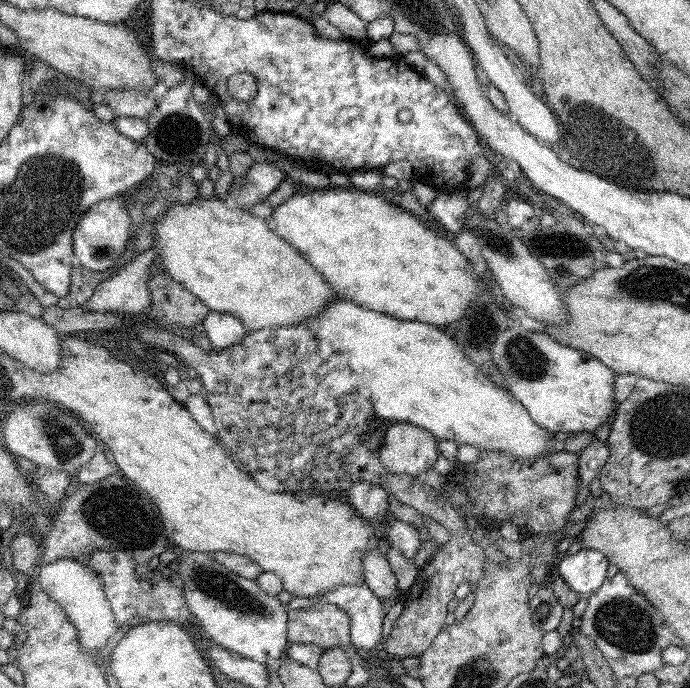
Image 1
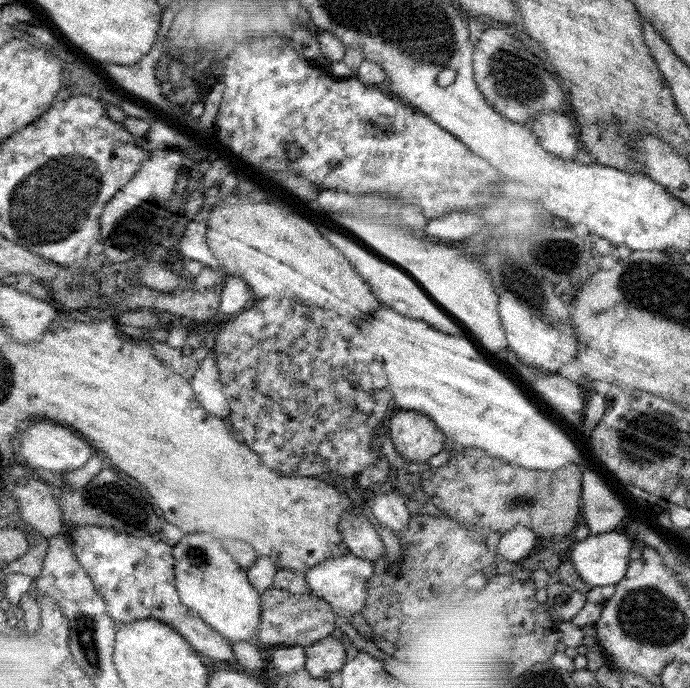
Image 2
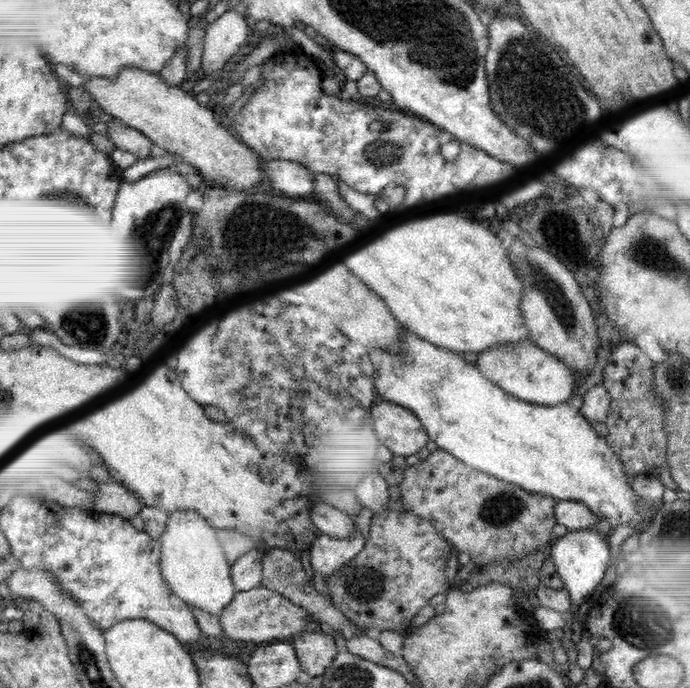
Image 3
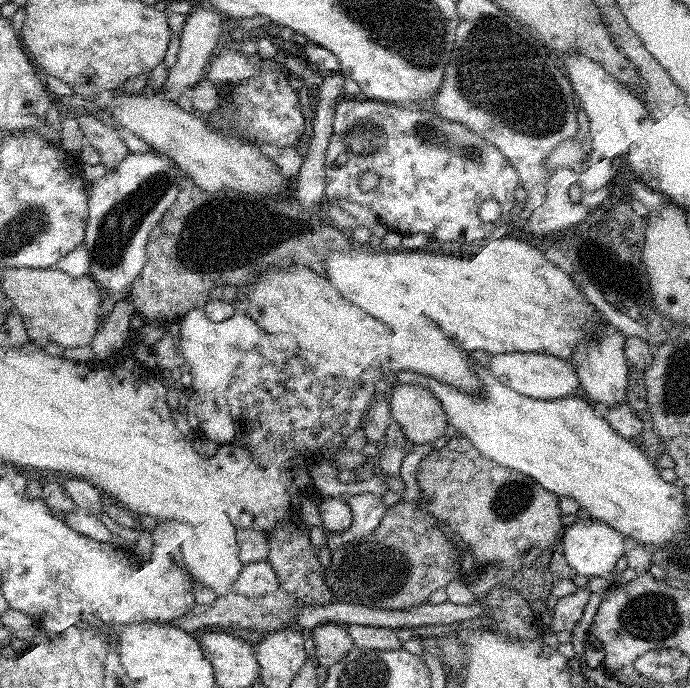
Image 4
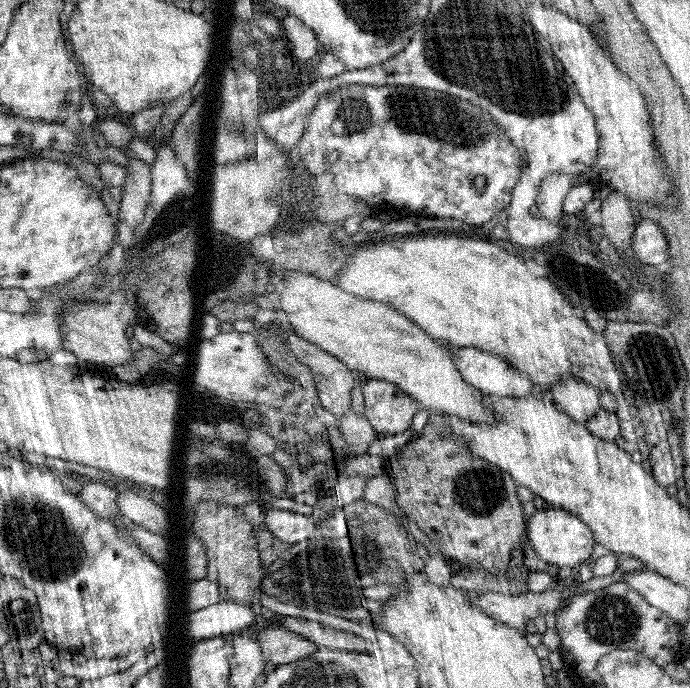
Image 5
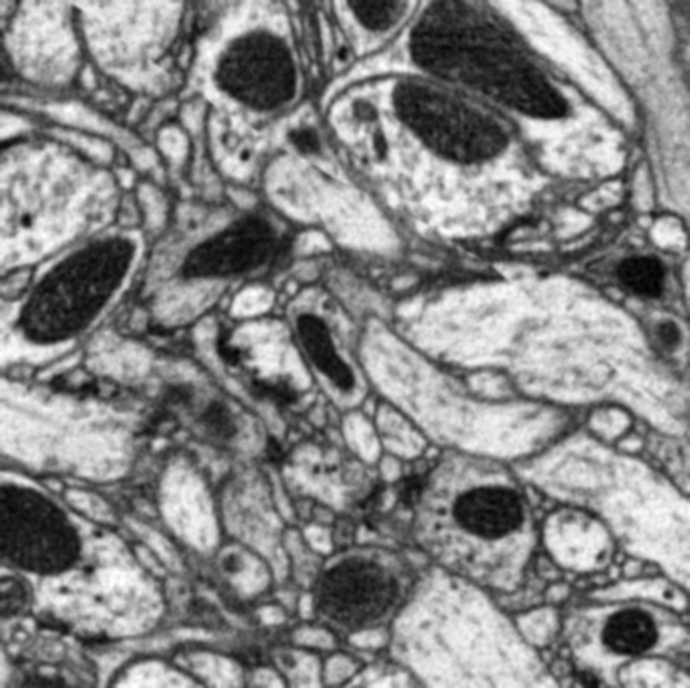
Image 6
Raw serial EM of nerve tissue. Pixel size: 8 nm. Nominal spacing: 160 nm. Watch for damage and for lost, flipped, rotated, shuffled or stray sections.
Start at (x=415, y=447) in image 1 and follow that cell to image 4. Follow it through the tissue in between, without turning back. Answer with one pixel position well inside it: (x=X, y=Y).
(x=422, y=420)

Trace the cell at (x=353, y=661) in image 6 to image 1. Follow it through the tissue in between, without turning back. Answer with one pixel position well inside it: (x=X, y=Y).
(x=334, y=666)

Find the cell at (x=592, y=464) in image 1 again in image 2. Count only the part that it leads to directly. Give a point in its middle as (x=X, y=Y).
(x=603, y=512)

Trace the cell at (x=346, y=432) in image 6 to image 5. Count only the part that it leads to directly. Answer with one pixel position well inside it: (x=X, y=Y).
(x=357, y=432)

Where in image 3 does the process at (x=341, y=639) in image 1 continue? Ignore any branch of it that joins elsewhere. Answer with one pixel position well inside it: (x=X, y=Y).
(x=261, y=615)

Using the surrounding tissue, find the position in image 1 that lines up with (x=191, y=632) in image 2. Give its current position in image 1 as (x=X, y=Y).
(x=202, y=639)

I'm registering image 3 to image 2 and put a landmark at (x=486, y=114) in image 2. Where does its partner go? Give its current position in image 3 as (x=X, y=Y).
(x=509, y=131)

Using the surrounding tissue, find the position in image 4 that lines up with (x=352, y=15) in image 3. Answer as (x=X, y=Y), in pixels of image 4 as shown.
(x=328, y=6)

